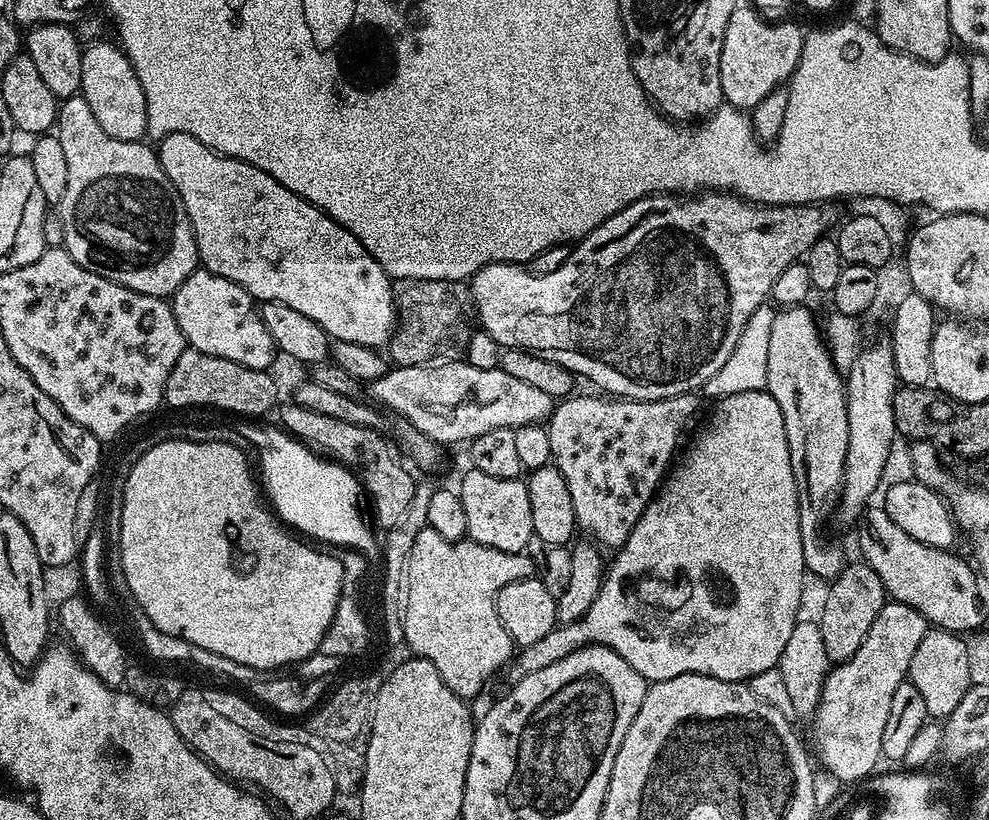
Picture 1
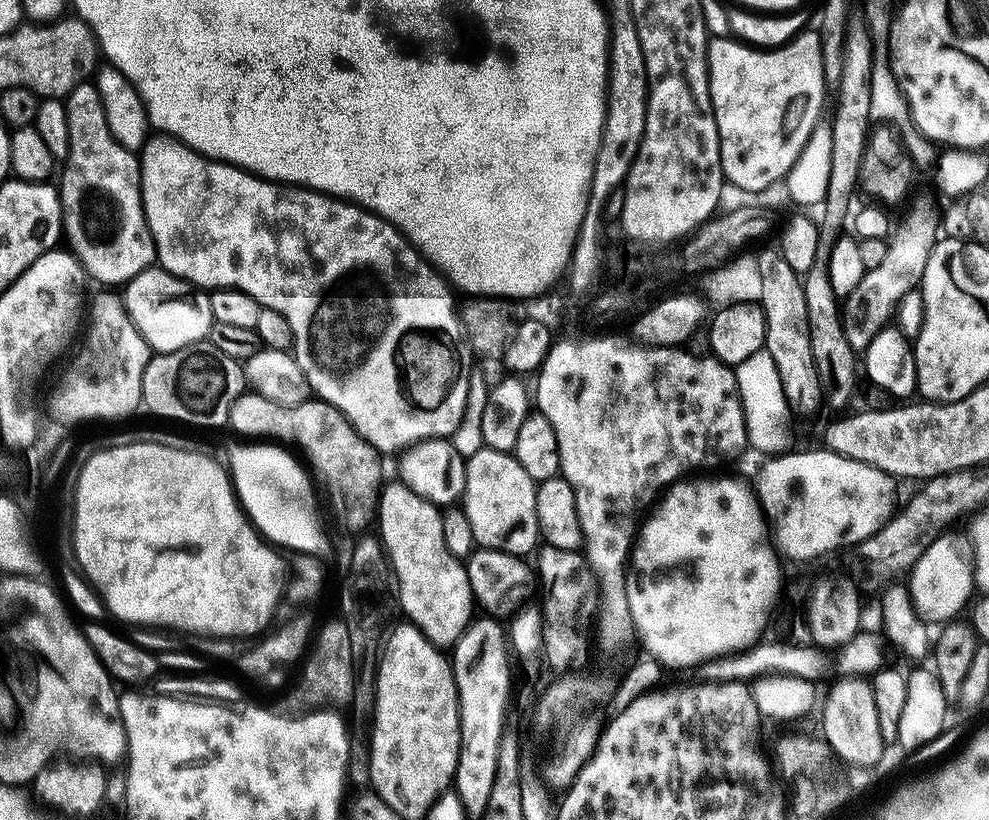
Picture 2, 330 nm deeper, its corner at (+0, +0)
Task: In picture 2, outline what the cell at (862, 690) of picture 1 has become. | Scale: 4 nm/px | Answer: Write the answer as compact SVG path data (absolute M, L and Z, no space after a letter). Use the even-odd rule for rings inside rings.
M943 534L930 542L925 553L913 565L906 580L906 587L912 596L912 604L916 608L916 613L923 616L928 622L933 622L932 620L940 620L939 622L955 621L959 617L956 615L964 607L965 611L973 599L973 565L970 563L969 557L968 560L964 557L963 550L949 536Z

